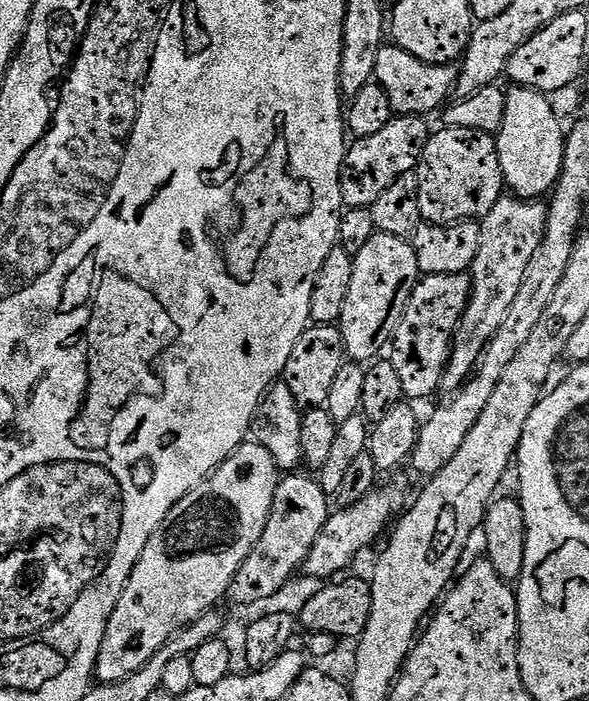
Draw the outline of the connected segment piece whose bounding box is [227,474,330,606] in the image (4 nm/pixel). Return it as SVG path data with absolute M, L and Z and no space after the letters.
M284 474L280 477L280 483L274 490L274 502L270 506L270 518L266 518L266 530L262 530L262 538L258 538L250 554L246 554L238 566L238 574L234 574L228 587L227 599L233 600L236 606L277 593L303 569L318 534L322 534L322 526L326 526L330 515L330 496L324 492L319 479L308 474L300 475Z

